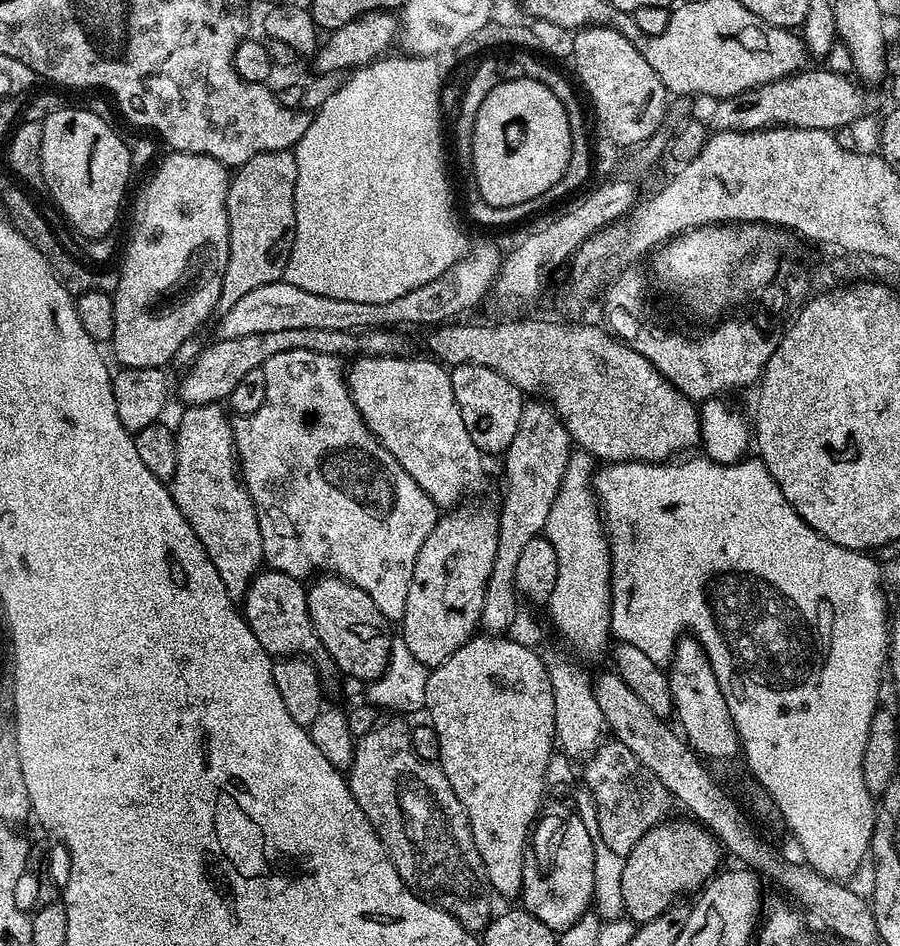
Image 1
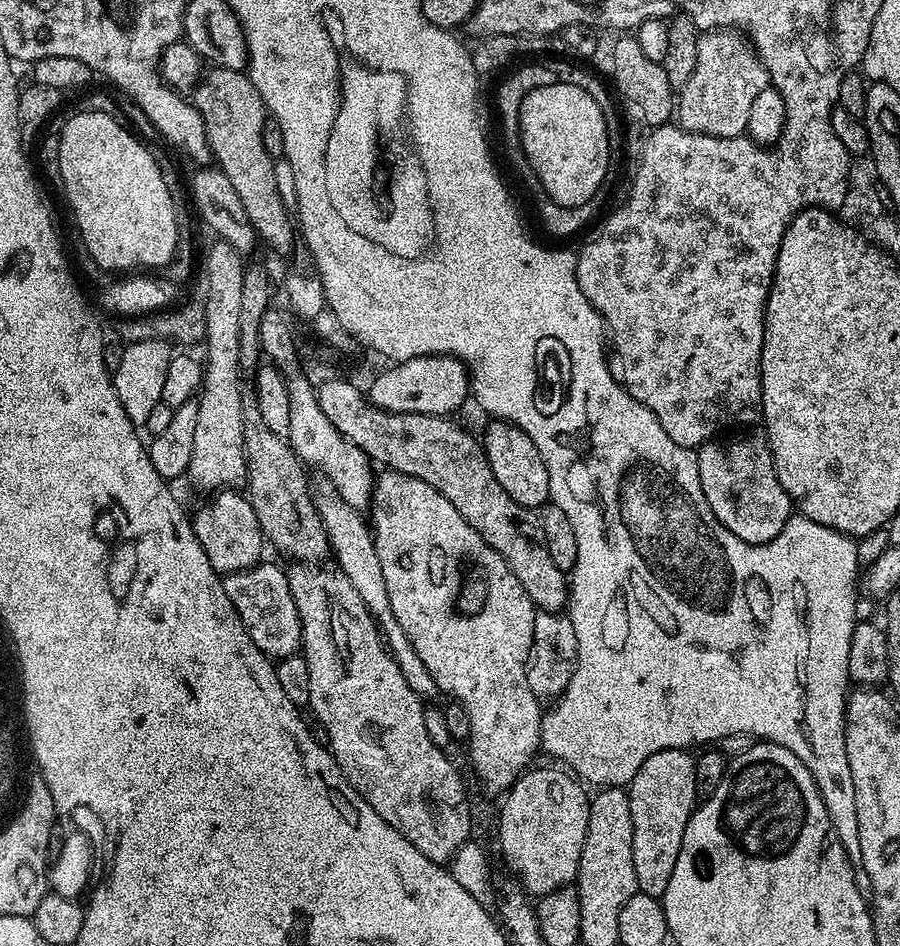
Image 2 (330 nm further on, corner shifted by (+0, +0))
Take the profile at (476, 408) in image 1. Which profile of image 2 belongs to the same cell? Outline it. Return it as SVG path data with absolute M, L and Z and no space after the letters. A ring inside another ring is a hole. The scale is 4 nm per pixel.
M493 419L492 425L482 435L484 457L490 462L490 470L494 470L494 478L498 478L498 486L514 498L522 506L539 510L550 500L550 474L546 470L546 462L542 462L542 454L538 454L538 446L519 428L507 420Z

